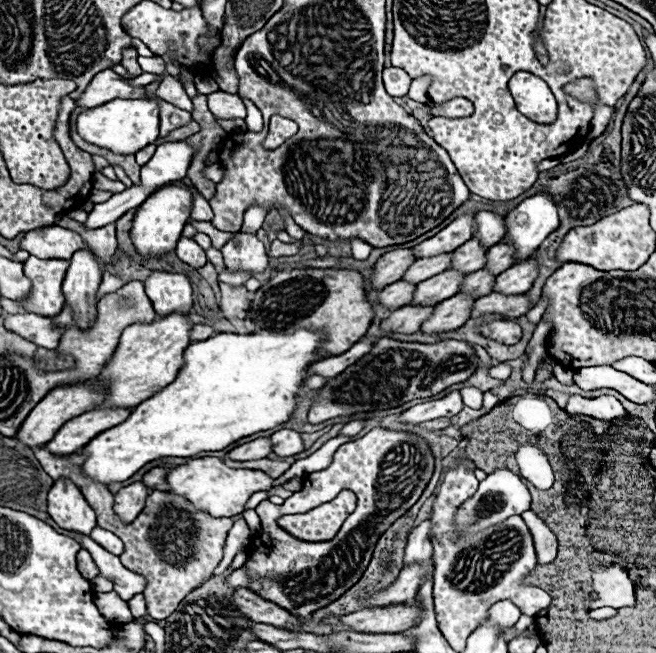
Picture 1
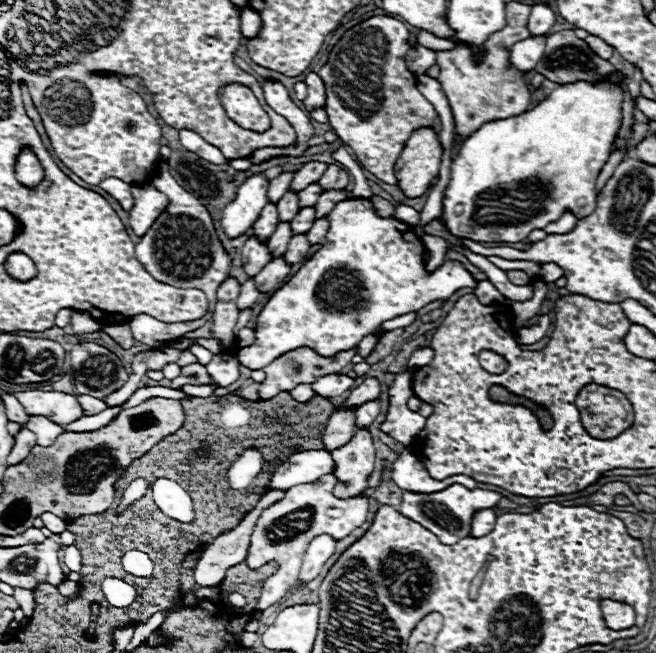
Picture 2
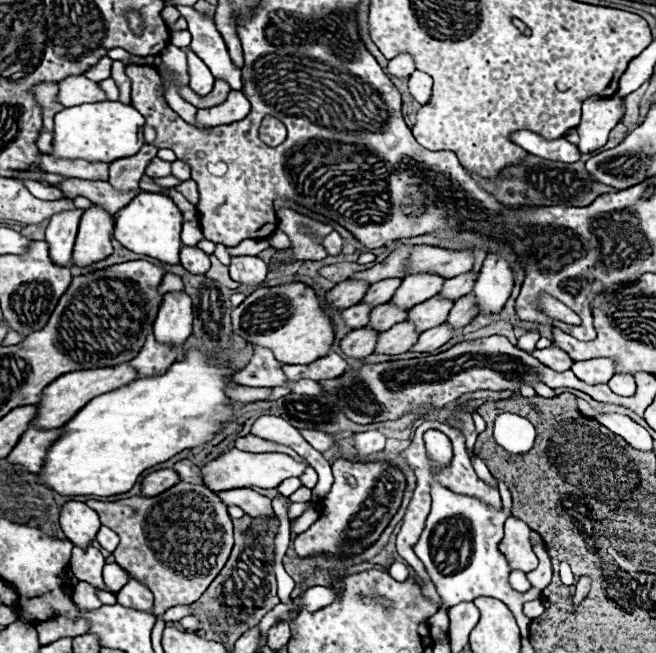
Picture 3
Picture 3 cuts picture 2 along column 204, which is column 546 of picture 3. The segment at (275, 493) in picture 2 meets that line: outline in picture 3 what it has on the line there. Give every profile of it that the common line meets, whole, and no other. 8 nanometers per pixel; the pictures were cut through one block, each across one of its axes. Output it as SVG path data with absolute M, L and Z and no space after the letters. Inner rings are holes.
M538 540L534 546L536 546L540 566L534 572L530 572L530 584L538 590L544 590L552 580L552 564L550 564L550 556L548 556L548 550L546 550L544 542Z

